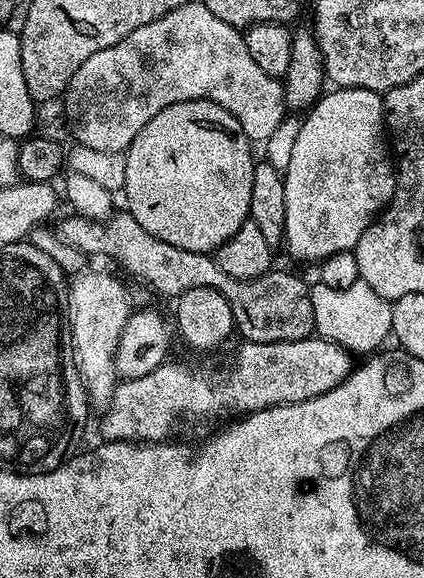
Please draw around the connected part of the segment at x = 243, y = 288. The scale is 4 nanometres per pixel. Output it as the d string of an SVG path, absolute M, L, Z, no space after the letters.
M118 210L108 219L89 220L69 214L56 225L56 231L68 246L80 250L87 257L111 256L122 268L127 268L138 280L143 280L154 292L177 298L193 288L216 290L232 306L232 318L237 335L246 342L292 342L305 340L314 332L314 315L310 302L311 285L305 284L290 272L271 270L254 280L237 280L214 263L213 255L192 250L180 250L168 242L160 242L129 210Z

